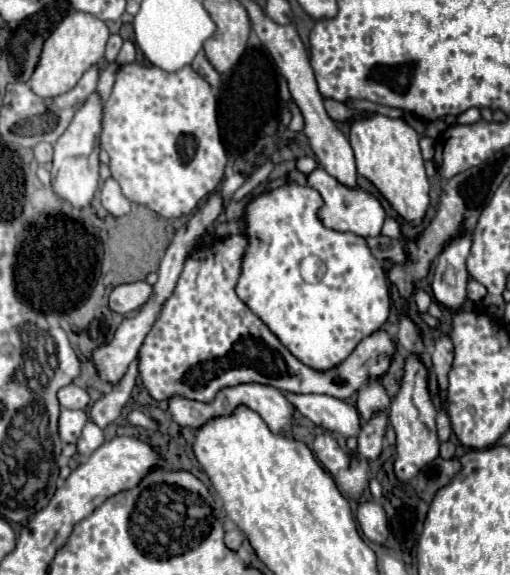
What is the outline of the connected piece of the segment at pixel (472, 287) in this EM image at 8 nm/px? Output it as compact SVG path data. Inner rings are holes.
M470 279L470 281L468 281L468 299L474 301L474 303L478 303L478 301L482 301L484 297L486 297L486 287L480 285L478 281Z

